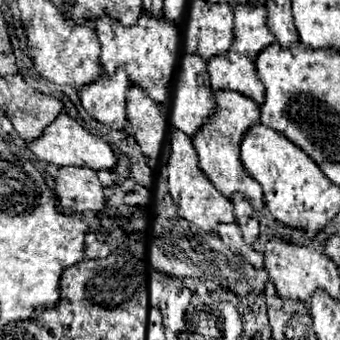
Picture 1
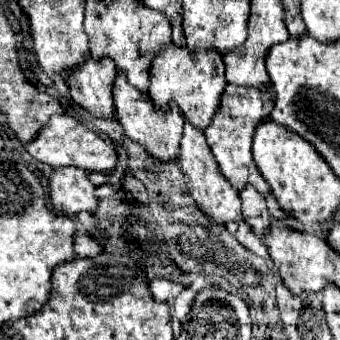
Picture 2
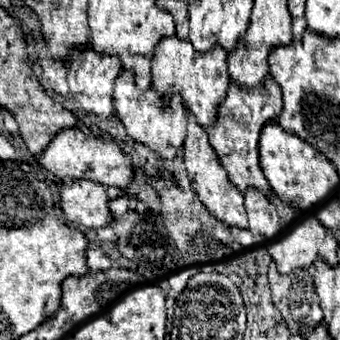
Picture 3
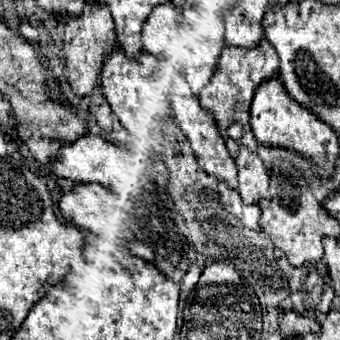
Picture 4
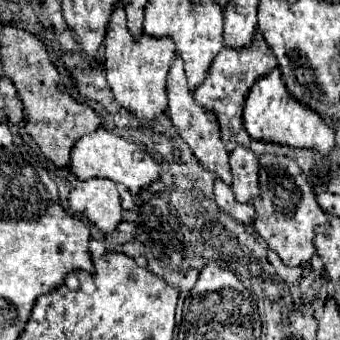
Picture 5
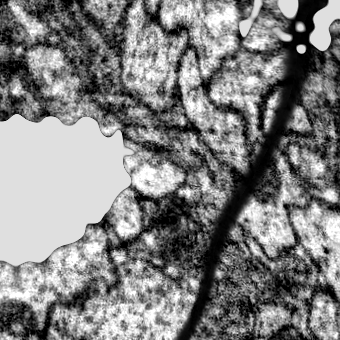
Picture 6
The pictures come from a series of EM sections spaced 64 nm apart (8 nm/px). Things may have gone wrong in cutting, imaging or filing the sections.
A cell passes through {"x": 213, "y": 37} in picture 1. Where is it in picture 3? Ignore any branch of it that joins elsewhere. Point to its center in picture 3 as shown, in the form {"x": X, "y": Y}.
{"x": 219, "y": 11}

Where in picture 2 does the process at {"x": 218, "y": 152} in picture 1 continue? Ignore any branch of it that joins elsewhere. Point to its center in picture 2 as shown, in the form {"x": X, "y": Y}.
{"x": 240, "y": 110}

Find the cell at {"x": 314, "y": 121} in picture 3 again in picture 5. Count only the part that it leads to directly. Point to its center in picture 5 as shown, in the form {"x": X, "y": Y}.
{"x": 315, "y": 44}

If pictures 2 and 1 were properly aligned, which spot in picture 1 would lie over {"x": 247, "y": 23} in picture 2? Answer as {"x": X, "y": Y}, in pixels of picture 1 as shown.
{"x": 232, "y": 21}

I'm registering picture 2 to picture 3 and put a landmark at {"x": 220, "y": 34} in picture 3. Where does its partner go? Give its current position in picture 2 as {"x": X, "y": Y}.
{"x": 216, "y": 28}

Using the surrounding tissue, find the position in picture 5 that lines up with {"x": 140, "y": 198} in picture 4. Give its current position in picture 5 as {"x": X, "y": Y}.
{"x": 139, "y": 206}

